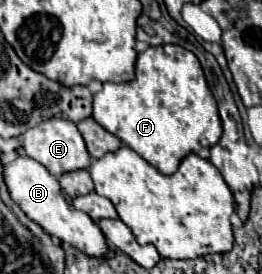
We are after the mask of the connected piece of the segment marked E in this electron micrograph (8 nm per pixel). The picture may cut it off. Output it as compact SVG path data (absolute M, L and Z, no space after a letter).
M51 118L47 122L41 122L39 126L33 126L31 130L27 130L23 136L23 148L27 152L29 158L41 162L55 178L59 178L65 172L73 172L79 168L87 168L89 166L89 154L85 148L85 142L77 130L77 126L69 120L61 120L61 118Z

